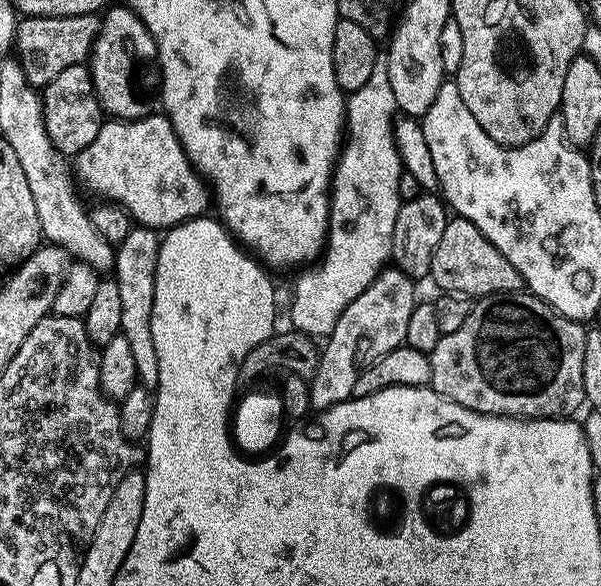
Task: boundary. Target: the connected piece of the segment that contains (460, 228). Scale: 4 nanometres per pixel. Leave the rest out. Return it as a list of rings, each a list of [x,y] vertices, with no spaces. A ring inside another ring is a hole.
[[[449,218],[446,230],[434,249],[434,261],[430,279],[440,286],[439,290],[453,295],[483,297],[486,295],[504,295],[508,291],[519,291],[524,287],[524,278],[490,245],[490,241],[468,219]]]

